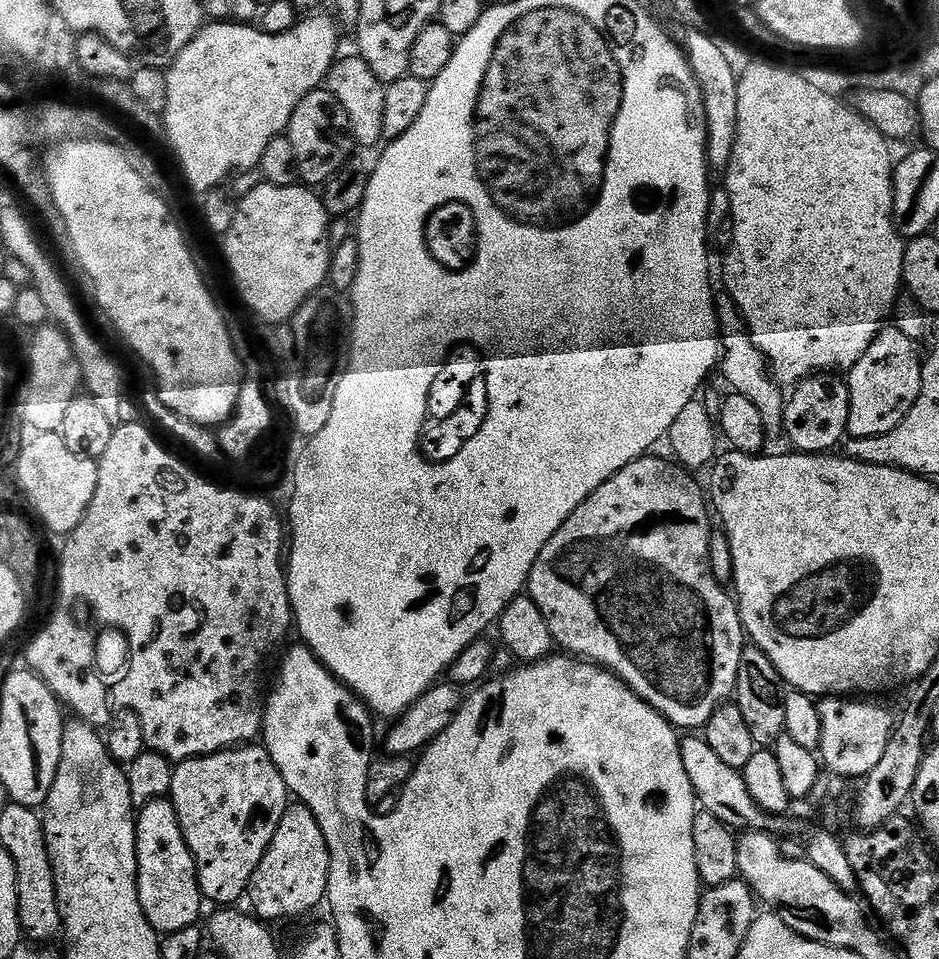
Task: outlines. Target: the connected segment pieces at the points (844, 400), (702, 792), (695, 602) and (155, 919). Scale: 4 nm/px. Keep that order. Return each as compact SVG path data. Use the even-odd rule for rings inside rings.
M812 374L806 380L799 381L791 389L784 405L784 426L786 439L800 454L824 454L840 439L845 439L850 414L848 385L836 374Z
M696 734L687 736L681 739L680 753L699 805L733 830L771 829L773 817L759 808L754 798L750 798L750 790L746 790L743 771L726 766L726 762L722 762L722 758L718 758L717 752L709 746L707 739L698 738L696 736L699 735Z
M656 455L641 456L622 470L618 470L614 478L602 482L602 486L598 486L598 490L594 490L594 494L590 494L590 498L586 498L586 502L582 502L582 506L578 506L578 510L574 510L570 518L566 518L566 522L557 530L554 538L546 542L542 554L538 554L532 572L528 575L526 592L537 604L538 610L542 612L555 643L560 648L564 647L561 649L565 653L576 658L583 658L585 661L598 664L601 668L613 672L623 684L627 684L630 690L634 690L634 694L641 696L654 711L665 716L677 729L700 730L707 725L708 719L716 713L721 704L733 699L738 678L738 662L746 647L746 633L735 599L730 595L729 589L727 592L724 589L727 587L712 573L714 529L712 529L713 517L710 515L710 500L705 489L704 492L700 489L699 482L692 477L695 475L687 467L671 459L663 460Z
M171 799L155 800L139 809L136 818L136 861L138 862L138 894L142 910L157 934L186 930L200 916L200 883L196 858L182 834L178 814Z

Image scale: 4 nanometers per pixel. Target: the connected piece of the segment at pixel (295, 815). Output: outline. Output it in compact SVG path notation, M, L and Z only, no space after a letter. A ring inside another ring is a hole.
M299 802L289 803L246 893L247 899L252 899L251 911L259 919L273 922L304 916L323 905L328 895L331 857L322 826L318 826L311 810Z

